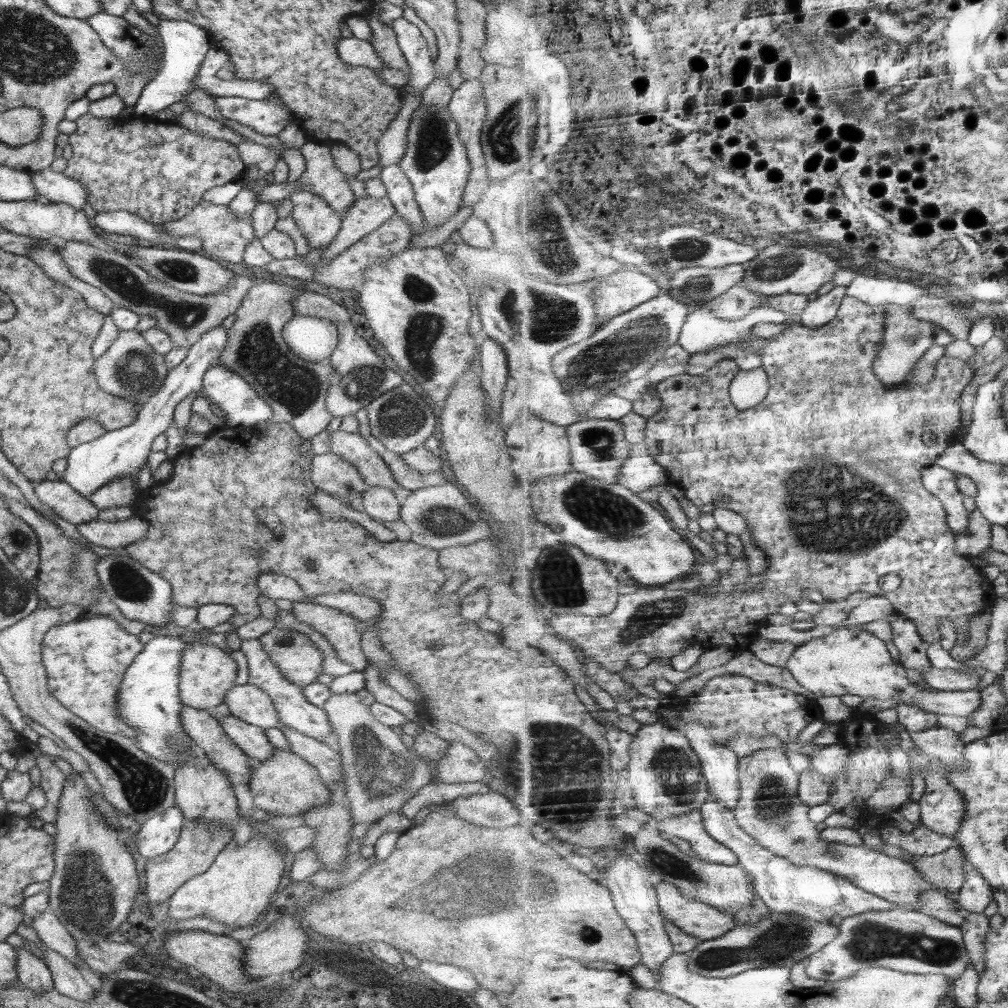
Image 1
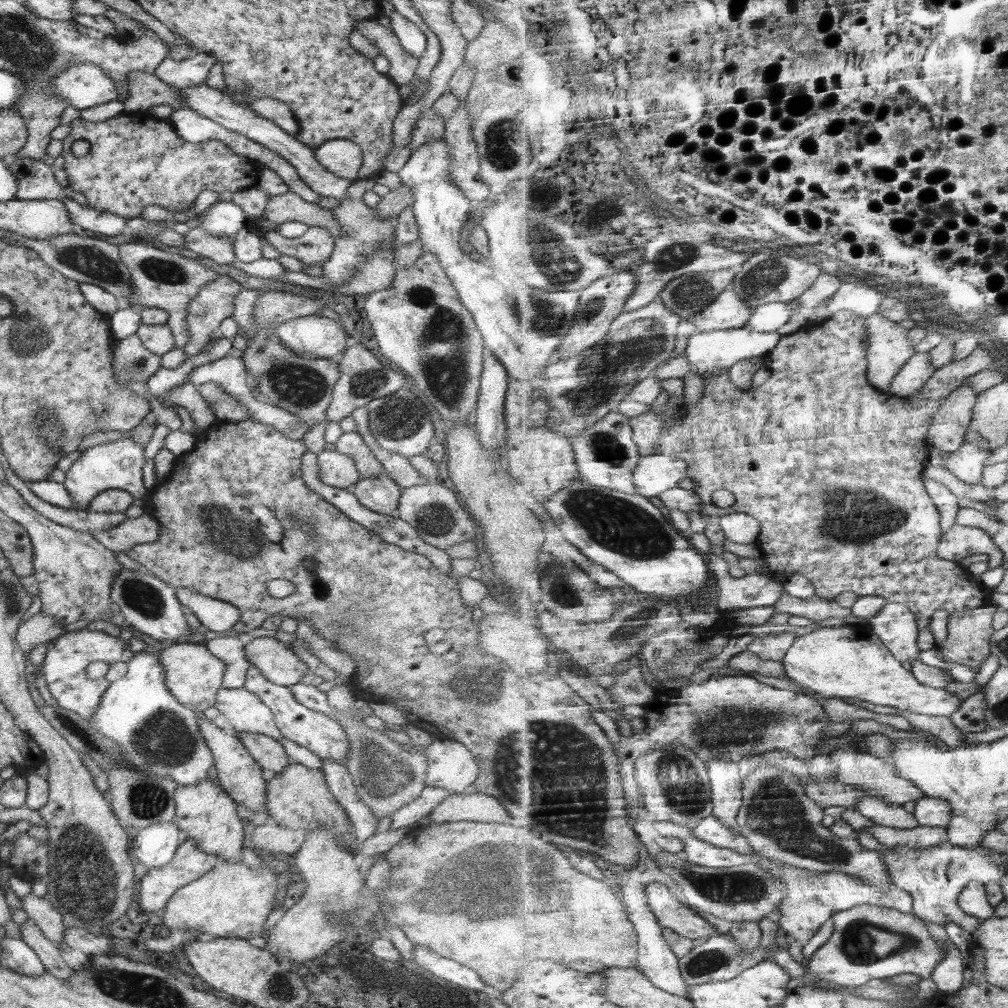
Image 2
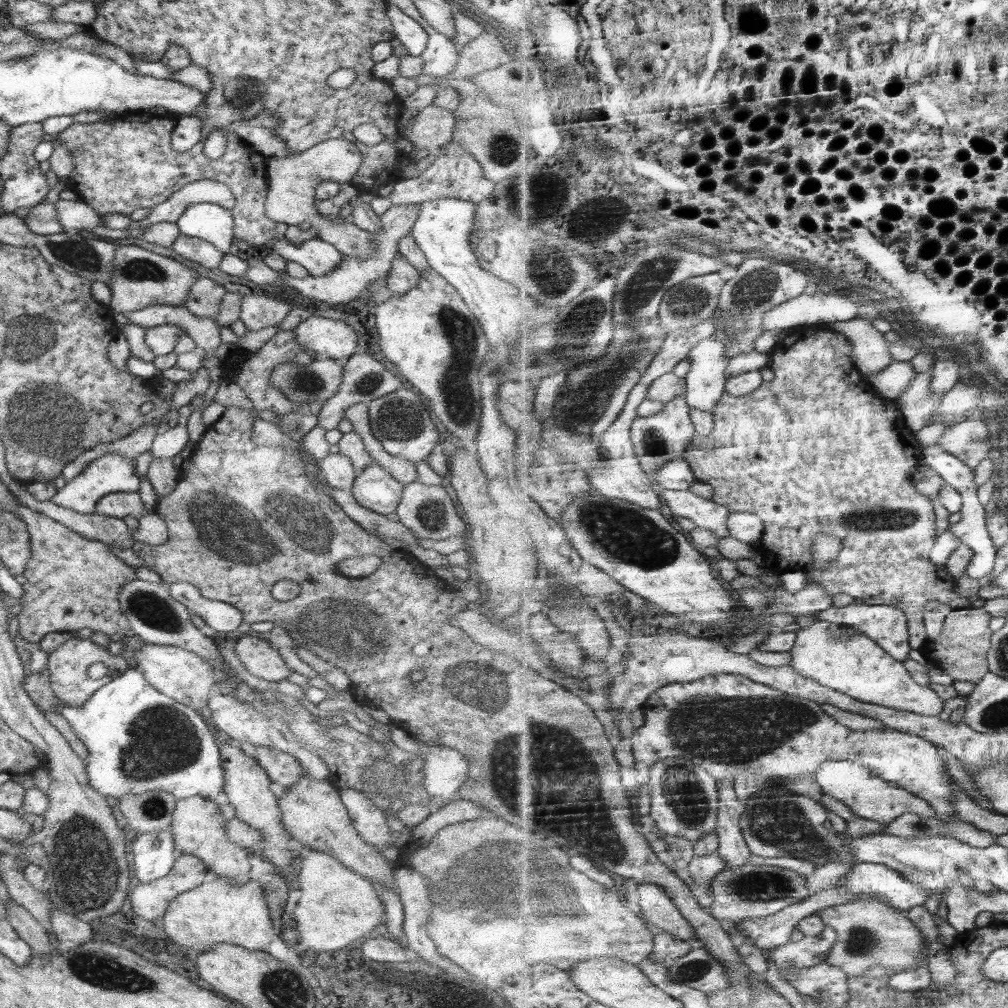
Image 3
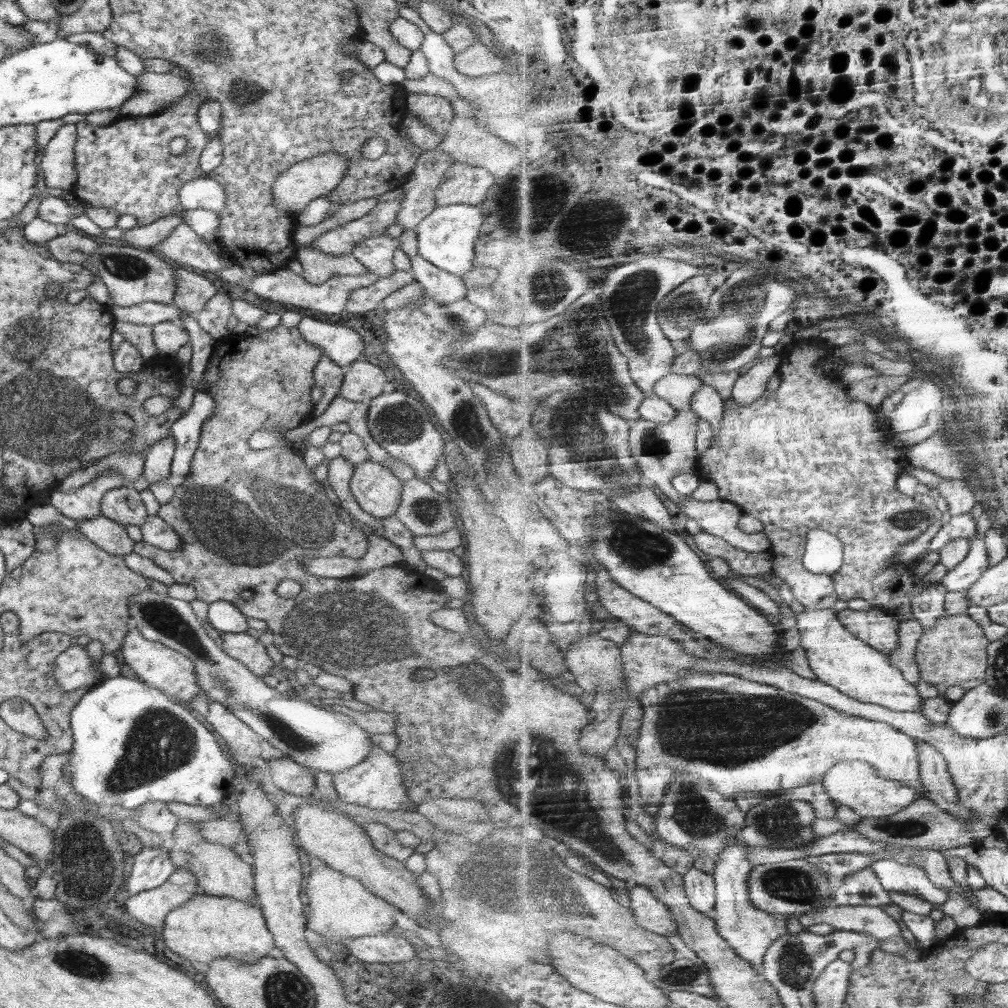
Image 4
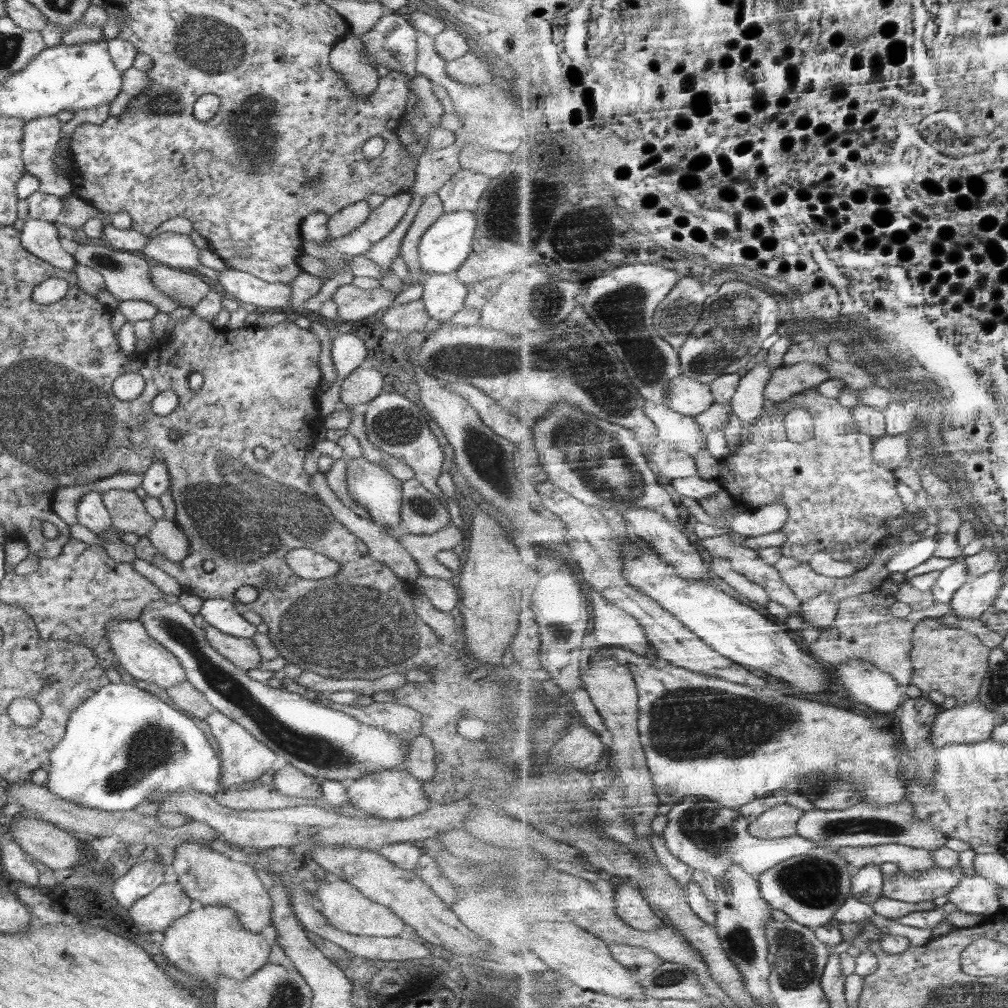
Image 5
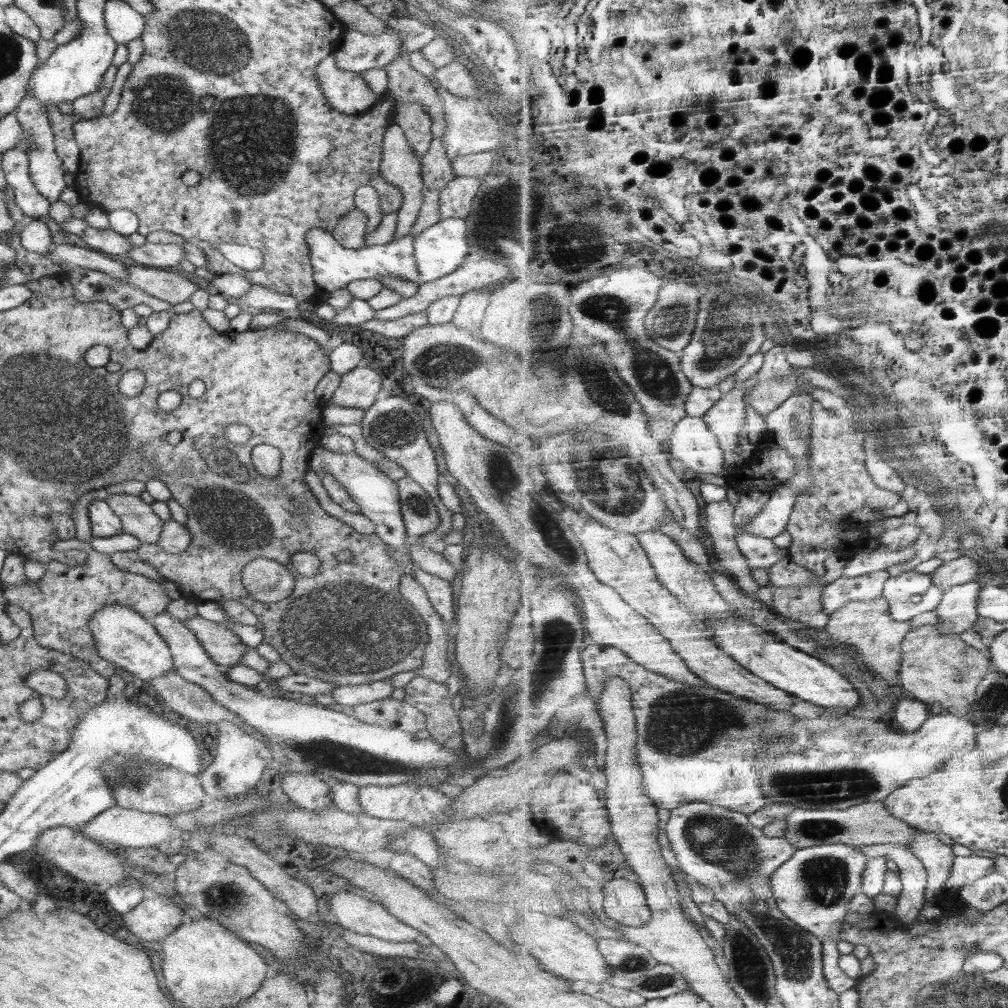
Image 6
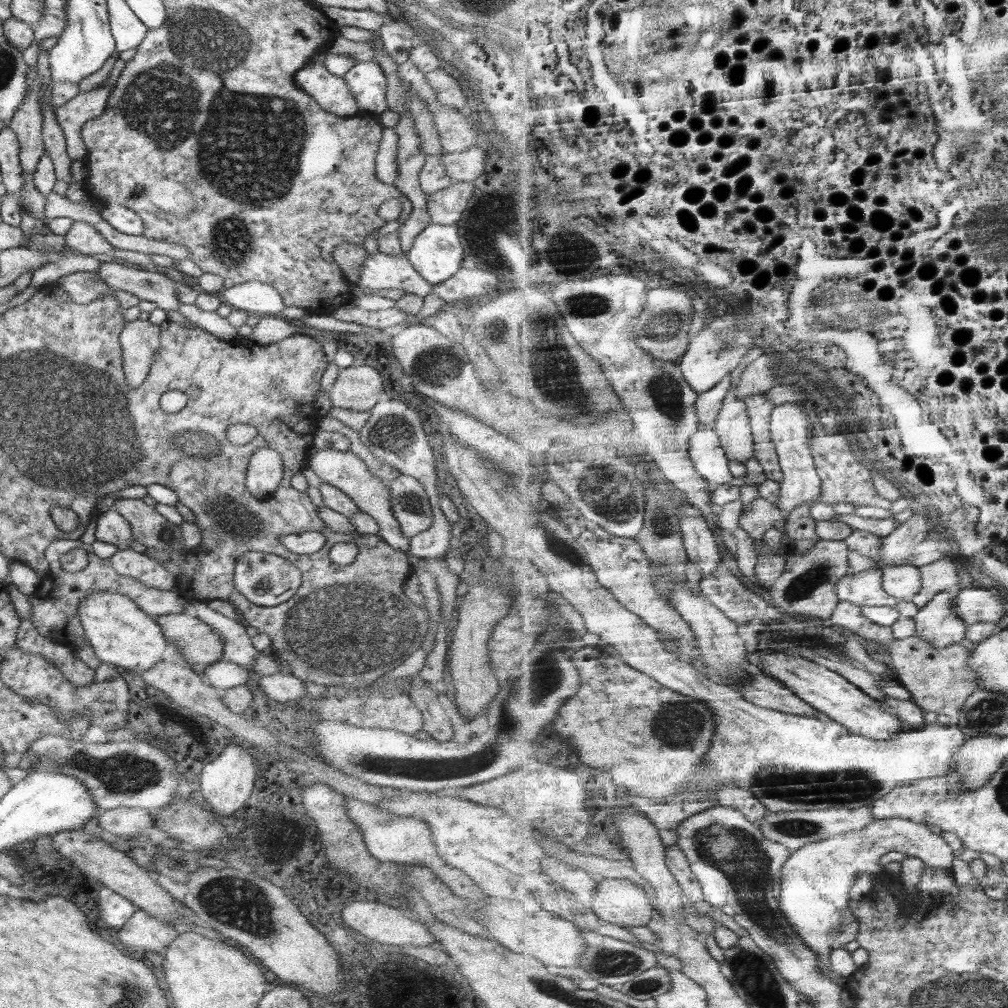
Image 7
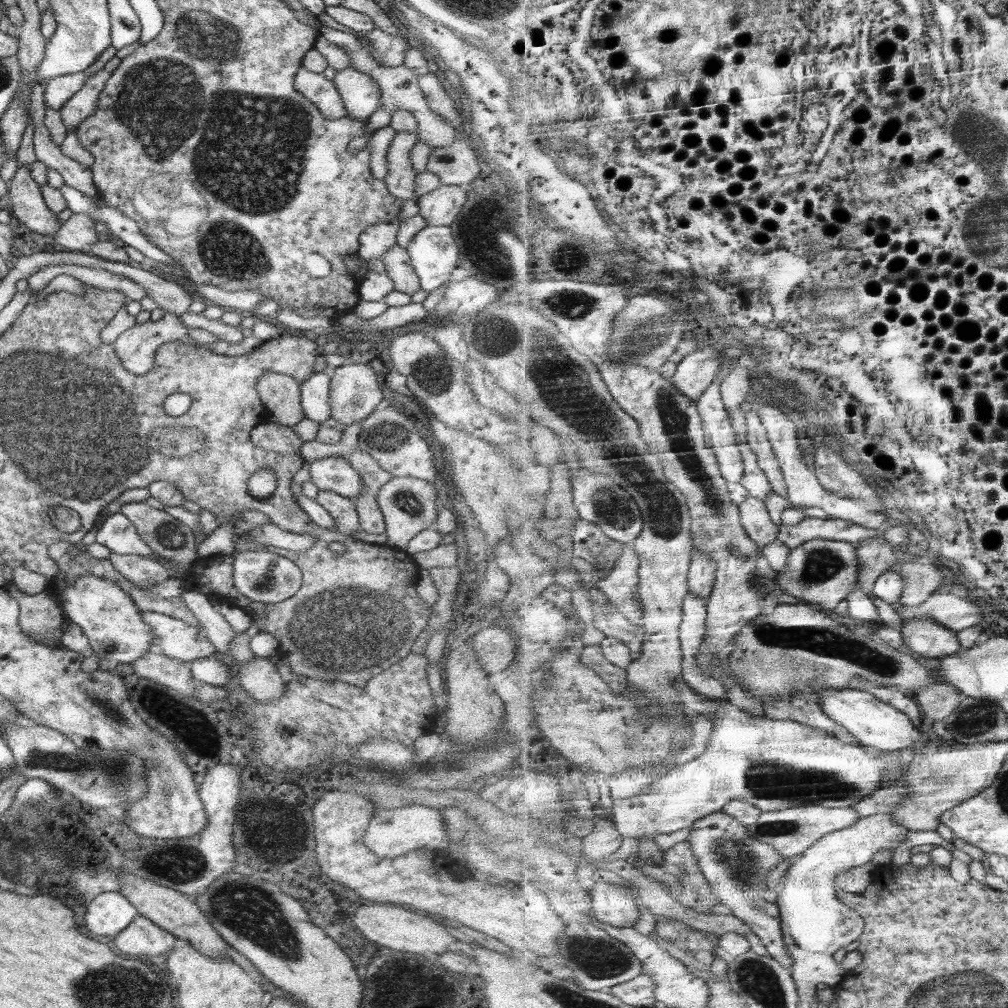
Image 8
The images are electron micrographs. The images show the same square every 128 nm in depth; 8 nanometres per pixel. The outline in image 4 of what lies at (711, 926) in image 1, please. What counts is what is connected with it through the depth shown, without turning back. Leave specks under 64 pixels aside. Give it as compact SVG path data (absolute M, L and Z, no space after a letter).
M638 885L632 890L631 907L635 918L646 930L661 935L679 934L678 921L669 906L650 887Z

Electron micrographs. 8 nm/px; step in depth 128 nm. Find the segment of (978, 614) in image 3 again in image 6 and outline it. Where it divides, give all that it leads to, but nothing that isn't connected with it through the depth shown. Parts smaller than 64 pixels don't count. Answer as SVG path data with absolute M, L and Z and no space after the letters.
M936 625L918 627L908 633L903 651L902 690L930 705L940 702L944 709L956 716L965 716L972 711L979 686L993 668L991 653L968 644L961 634L943 634Z

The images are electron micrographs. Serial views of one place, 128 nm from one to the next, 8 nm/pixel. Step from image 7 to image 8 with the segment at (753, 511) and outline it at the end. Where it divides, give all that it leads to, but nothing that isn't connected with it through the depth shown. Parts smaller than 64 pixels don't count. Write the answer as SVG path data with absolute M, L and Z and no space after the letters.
M829 516L817 519L807 517L797 524L783 527L779 534L779 540L784 541L793 549L815 538L850 541L856 544L871 538L881 538L881 536L897 547L908 538L908 529L899 524L898 528L892 528L888 532L885 532L884 529L882 534L879 529L866 528L841 518Z

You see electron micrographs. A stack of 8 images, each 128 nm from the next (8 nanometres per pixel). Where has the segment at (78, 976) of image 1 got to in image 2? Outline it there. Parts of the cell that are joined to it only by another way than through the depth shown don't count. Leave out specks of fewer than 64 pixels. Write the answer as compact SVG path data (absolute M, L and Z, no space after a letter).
M32 919L19 926L21 939L35 952L46 971L57 976L62 982L72 976L72 969L66 965L61 956L61 948L48 940Z

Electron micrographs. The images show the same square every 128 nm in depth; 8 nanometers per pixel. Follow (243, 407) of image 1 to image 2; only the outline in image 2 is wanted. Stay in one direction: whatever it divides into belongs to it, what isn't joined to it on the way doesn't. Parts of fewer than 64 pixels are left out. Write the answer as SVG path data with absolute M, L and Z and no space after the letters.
M222 358L210 364L204 364L204 366L198 366L190 372L190 383L196 386L202 384L214 382L216 386L220 387L224 394L232 396L242 406L245 406L250 414L252 414L252 421L258 421L268 426L273 426L276 430L279 430L284 436L291 438L292 440L301 440L303 436L309 431L308 425L300 420L298 416L286 412L282 408L268 405L265 400L257 398L253 394L250 387L248 373L246 372L246 366L242 362L241 358Z

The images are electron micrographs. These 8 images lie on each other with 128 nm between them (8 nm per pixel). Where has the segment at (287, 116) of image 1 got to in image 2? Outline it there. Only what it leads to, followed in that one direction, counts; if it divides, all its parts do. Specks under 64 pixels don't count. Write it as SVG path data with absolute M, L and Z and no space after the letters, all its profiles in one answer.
M192 85L181 89L181 96L185 106L190 110L195 110L198 114L213 120L220 126L232 132L236 132L250 138L272 152L278 153L282 158L285 158L297 170L299 177L320 196L333 196L338 200L345 198L348 187L354 182L348 178L340 178L332 174L323 164L320 164L315 158L313 149L301 144L297 139L290 134L286 134L273 121L264 119L252 111L248 104L240 104L230 98L225 91L213 89L208 85Z

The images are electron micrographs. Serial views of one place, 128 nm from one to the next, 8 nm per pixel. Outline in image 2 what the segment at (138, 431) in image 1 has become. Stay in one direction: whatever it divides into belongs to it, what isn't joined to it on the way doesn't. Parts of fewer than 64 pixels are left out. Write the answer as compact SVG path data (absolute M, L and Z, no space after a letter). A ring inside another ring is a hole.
M220 334L212 337L212 341L209 341L209 344L206 344L200 353L184 360L180 367L176 369L160 368L152 378L148 378L146 387L150 394L162 404L162 407L172 408L174 405L162 403L162 396L166 394L166 391L190 383L190 372L194 368L225 358L232 347L232 340L222 337ZM131 431L126 432L126 438L117 438L88 448L72 464L66 473L64 487L70 494L75 508L87 509L89 502L102 491L120 489L129 492L134 499L145 499L149 490L144 487L143 467L147 460L144 458L144 446L131 438Z

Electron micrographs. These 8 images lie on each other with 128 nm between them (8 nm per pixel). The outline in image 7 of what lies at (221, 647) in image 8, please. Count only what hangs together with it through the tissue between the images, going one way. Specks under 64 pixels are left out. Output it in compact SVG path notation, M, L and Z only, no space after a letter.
M191 602L195 608L194 616L209 624L211 629L223 638L224 652L221 660L251 668L260 651L251 643L251 637L246 633L245 627L235 620L226 618L220 612L211 610L207 602Z

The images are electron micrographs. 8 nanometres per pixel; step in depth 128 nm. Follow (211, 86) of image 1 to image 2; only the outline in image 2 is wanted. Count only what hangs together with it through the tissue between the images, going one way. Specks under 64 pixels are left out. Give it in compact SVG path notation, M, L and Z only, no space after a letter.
M192 50L181 61L168 56L164 57L156 68L155 75L178 89L192 85L206 85L204 78L216 62L217 60L209 54Z

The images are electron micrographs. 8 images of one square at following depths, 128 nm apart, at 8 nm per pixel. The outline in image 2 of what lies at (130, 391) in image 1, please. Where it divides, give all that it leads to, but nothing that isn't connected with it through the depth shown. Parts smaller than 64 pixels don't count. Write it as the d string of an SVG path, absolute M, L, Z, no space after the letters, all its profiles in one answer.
M136 334L113 342L116 350L110 355L110 368L118 387L127 387L129 381L146 383L160 368L161 358L149 352Z

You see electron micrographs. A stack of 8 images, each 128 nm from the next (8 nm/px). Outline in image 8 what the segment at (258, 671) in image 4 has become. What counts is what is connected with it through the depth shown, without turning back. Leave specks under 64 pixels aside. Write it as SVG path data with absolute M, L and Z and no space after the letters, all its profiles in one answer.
M141 611L141 615L153 630L151 644L158 646L163 655L182 662L194 662L217 652L200 624L190 626L183 620L159 612Z

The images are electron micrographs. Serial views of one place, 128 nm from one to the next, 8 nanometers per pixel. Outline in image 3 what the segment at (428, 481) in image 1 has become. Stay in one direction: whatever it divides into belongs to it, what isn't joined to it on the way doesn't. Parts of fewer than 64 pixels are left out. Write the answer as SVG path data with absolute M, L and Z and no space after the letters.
M360 402L360 404L354 404L354 406L346 408L344 419L352 423L353 431L361 436L368 454L373 458L374 462L378 463L378 466L385 469L403 486L418 480L415 464L406 460L406 458L386 452L382 444L372 434L366 403Z

